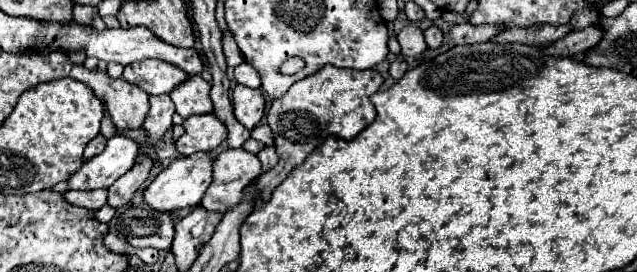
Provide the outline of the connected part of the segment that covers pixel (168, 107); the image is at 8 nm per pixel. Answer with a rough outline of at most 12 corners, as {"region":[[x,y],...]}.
{"region":[[151,96],[151,110],[143,130],[157,142],[175,106],[169,96]]}

